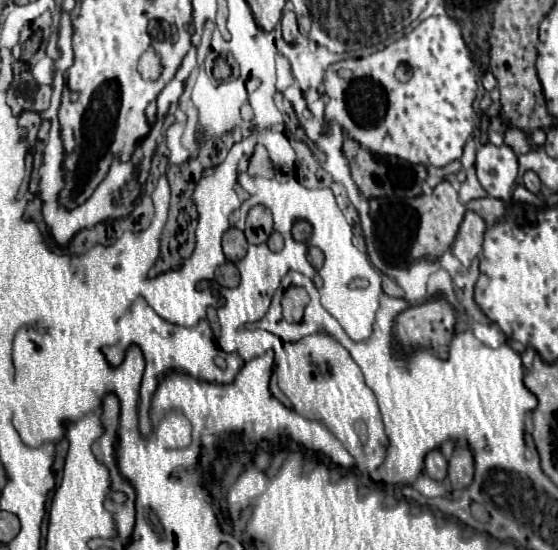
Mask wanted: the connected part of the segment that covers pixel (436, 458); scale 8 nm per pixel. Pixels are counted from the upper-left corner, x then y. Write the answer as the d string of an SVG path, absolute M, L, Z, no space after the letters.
M439 449L431 451L427 457L425 457L425 473L433 479L433 481L443 481L447 477L447 461L445 457L441 455Z

